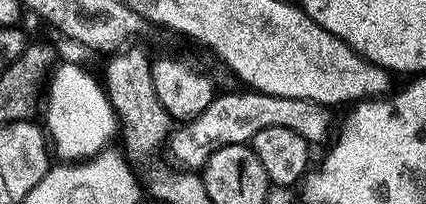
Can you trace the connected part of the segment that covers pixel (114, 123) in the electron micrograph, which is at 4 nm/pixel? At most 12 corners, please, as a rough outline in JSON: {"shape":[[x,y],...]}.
{"shape":[[65,62],[45,122],[61,160],[88,160],[119,130],[105,87]]}

